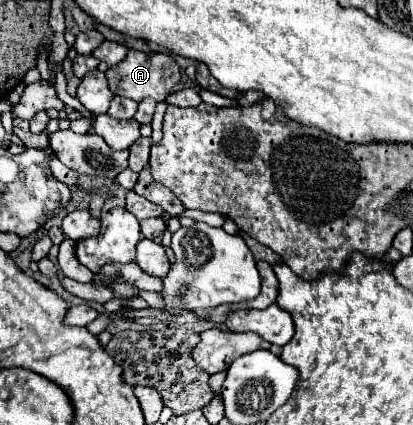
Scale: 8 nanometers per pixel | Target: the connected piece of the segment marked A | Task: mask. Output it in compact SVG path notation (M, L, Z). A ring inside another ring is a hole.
M130 49L128 57L122 63L118 63L116 67L110 67L106 71L106 79L108 79L110 91L114 95L130 97L134 101L142 101L144 97L164 101L168 97L168 93L174 89L174 85L180 83L180 69L178 69L176 61L170 55L164 55L164 53L146 55L146 53Z

